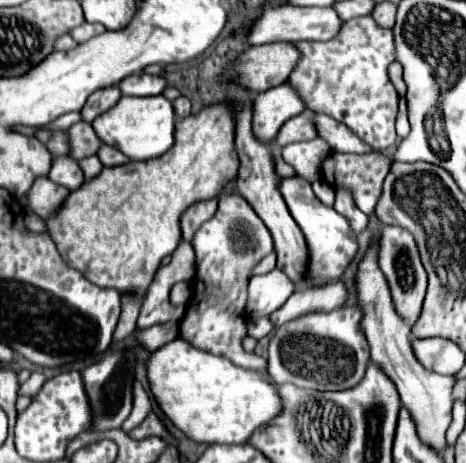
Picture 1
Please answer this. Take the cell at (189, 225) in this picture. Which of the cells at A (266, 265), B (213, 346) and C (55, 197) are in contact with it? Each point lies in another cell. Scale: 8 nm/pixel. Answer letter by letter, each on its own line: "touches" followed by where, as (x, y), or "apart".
A: apart
B: touches (206, 220)
C: apart

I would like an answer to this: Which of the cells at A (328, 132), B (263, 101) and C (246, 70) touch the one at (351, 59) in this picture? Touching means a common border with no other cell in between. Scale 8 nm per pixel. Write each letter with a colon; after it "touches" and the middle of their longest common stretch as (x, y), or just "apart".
A: touches (336, 120)
B: touches (298, 93)
C: touches (298, 62)

